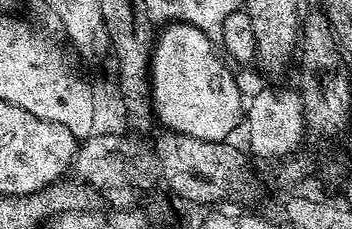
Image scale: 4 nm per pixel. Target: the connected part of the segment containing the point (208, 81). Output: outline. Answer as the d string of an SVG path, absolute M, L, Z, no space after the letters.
M183 20L169 21L163 27L164 31L157 33L152 48L152 109L161 127L169 131L208 139L211 142L223 142L231 139L236 125L241 125L246 114L246 98L240 95L240 86L234 75L228 71L226 63L220 59L221 51L217 43L209 38L208 34L191 22Z

